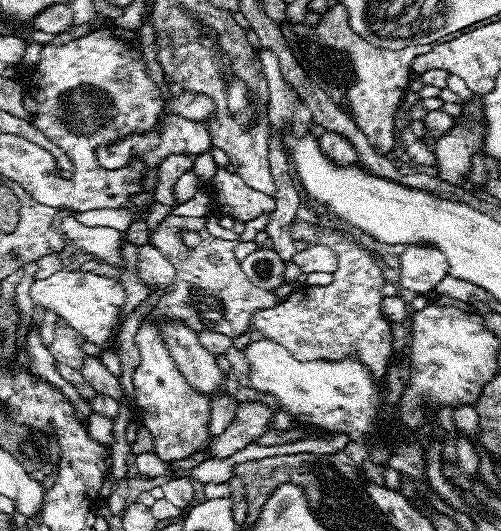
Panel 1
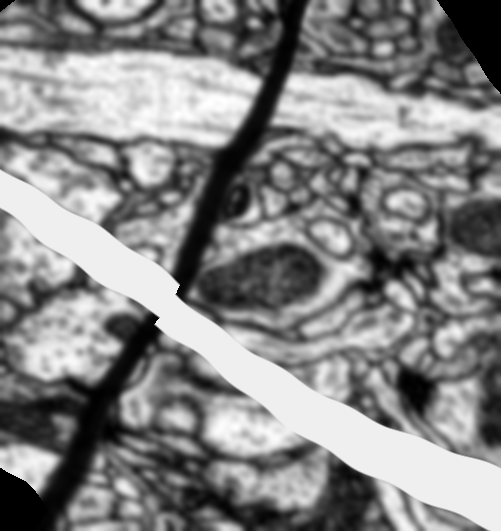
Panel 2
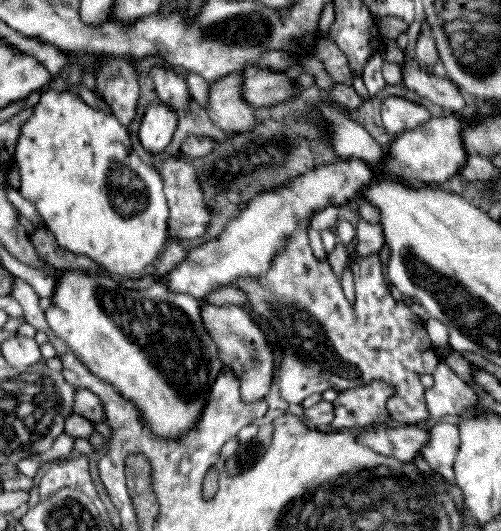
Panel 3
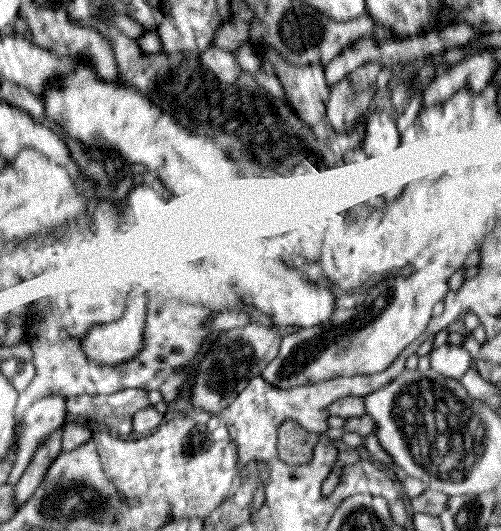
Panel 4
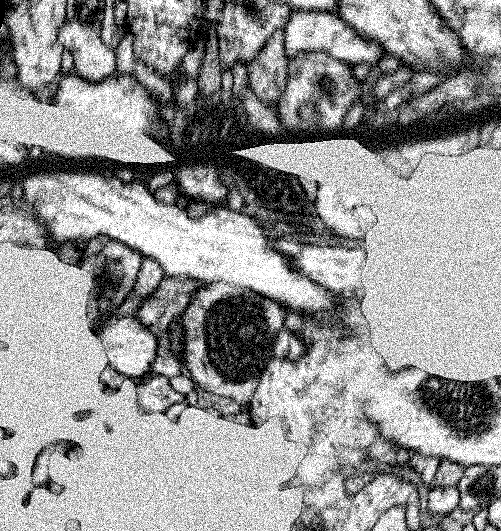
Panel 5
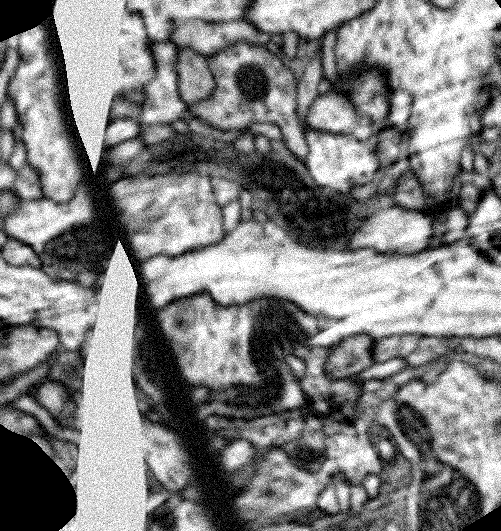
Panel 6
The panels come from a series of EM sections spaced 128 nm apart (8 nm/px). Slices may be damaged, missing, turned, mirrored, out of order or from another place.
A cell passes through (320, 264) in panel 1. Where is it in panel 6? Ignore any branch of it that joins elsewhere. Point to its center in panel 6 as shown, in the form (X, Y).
(196, 81)

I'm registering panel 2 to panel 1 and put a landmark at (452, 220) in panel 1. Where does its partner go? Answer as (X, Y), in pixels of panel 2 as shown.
(148, 76)

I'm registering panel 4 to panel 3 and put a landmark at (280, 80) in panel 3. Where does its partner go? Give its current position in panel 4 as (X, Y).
(270, 72)

